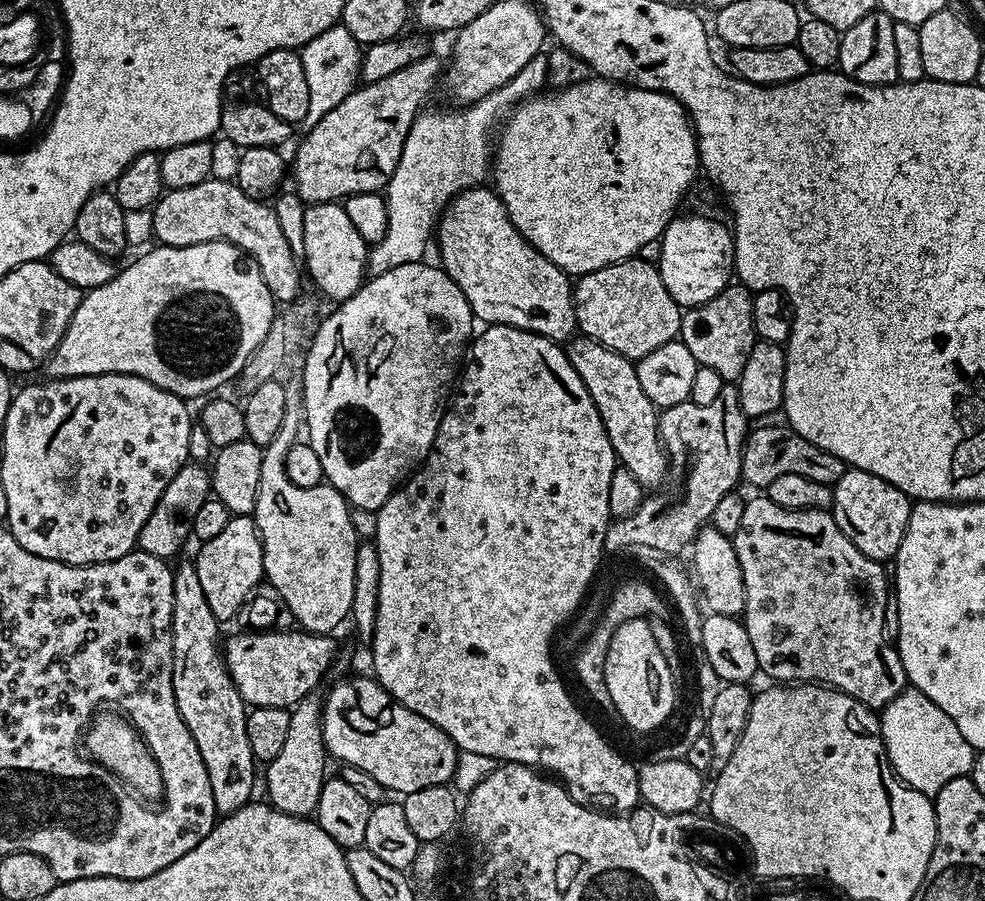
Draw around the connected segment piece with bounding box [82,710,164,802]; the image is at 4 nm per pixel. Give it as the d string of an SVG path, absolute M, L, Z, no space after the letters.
M101 711L99 714L93 715L87 725L82 736L82 744L87 755L102 767L113 772L122 781L125 788L131 790L137 797L148 802L159 801L164 794L164 779L151 748L144 743L143 736L119 711L111 711Z

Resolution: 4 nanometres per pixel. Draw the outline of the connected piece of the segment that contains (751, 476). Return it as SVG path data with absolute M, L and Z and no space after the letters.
M768 424L765 428L753 427L749 431L748 439L744 441L740 474L745 485L753 484L760 490L766 490L770 482L782 478L782 474L802 474L802 478L834 486L844 476L845 471L846 465L842 458L830 454L830 450L814 446L814 442L802 438L802 434L787 426L779 428L776 424Z

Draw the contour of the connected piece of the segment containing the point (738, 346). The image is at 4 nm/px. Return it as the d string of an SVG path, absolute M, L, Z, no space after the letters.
M733 282L710 298L710 302L687 309L680 317L680 343L694 354L699 367L718 370L726 382L739 381L746 358L750 358L750 350L758 339L752 321L752 297L753 293L743 284Z

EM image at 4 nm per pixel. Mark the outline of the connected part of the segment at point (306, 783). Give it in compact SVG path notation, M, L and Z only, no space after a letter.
M319 691L303 696L290 711L290 727L278 758L267 761L268 796L267 803L291 816L311 817L318 806L324 773L326 749L324 747L324 714L322 696Z

